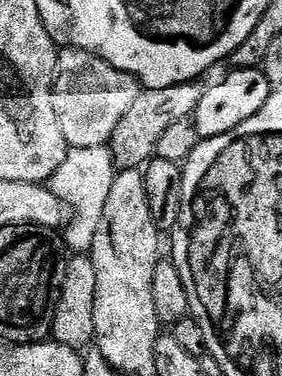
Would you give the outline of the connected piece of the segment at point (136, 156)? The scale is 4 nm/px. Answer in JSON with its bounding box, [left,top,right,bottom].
[112,82,203,169]

